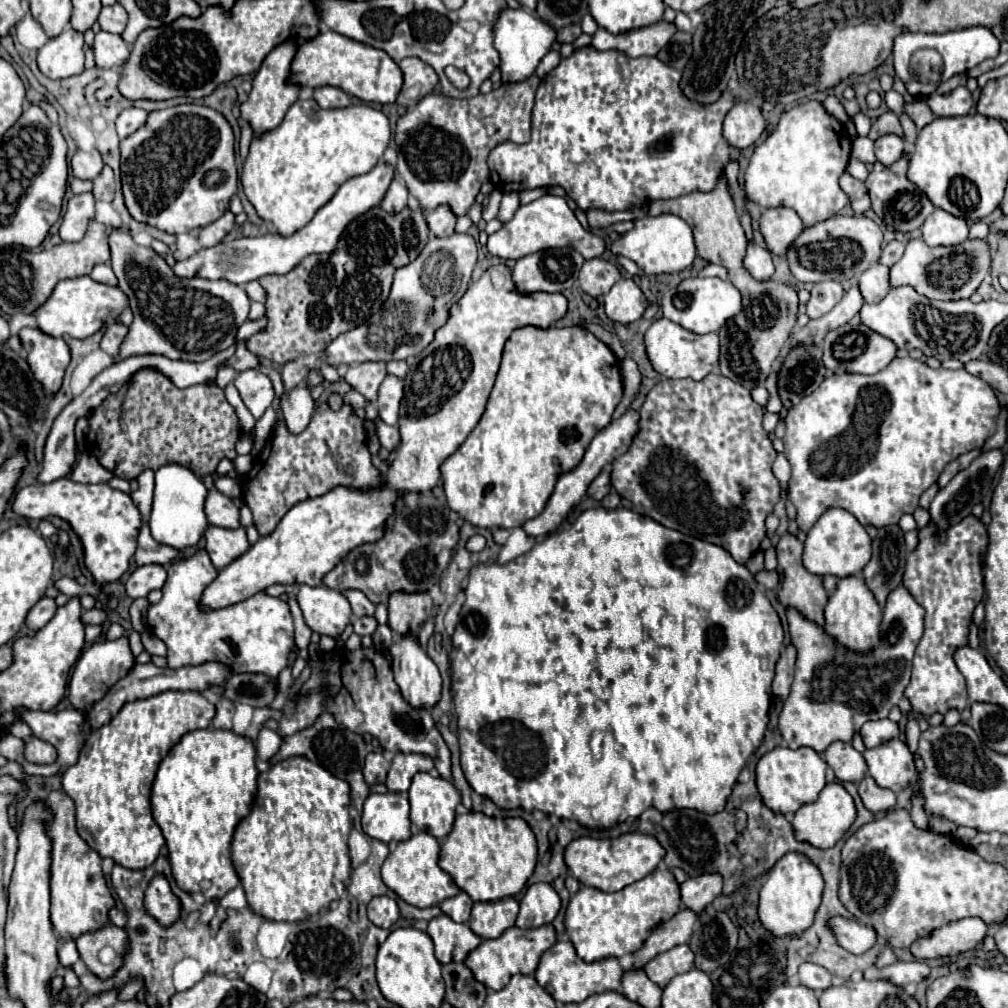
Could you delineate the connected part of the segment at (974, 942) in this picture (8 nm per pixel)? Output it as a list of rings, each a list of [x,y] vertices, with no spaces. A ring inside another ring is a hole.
[[[963,918],[947,924],[941,930],[935,930],[931,938],[915,940],[911,944],[911,954],[917,960],[957,956],[957,954],[975,950],[983,942],[985,934],[987,934],[987,928],[983,932],[981,918]]]

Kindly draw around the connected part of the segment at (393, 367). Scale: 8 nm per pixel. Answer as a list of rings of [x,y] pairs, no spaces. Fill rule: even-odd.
[[[391,360],[391,362],[387,362],[387,372],[389,374],[395,374],[399,378],[405,378],[407,370],[409,370],[409,366],[407,366],[405,360]]]

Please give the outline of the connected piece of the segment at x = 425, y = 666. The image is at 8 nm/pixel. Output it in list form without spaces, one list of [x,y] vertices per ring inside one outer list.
[[[409,636],[391,646],[395,682],[413,708],[433,708],[441,700],[441,674],[425,650]]]

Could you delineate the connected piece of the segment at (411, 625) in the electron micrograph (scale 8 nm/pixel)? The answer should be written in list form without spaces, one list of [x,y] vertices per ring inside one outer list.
[[[395,592],[389,598],[389,628],[397,636],[405,632],[419,632],[419,628],[433,618],[431,596],[425,594],[405,594]]]

